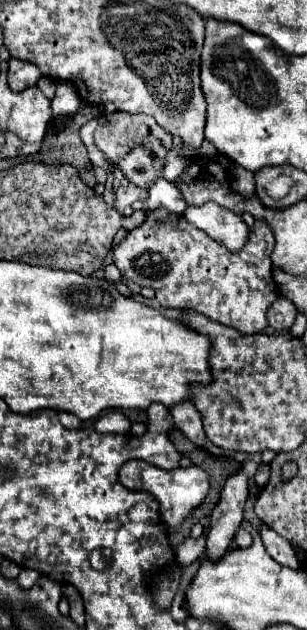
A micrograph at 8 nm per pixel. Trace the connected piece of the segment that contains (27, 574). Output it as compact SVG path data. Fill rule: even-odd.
M23 568L23 570L21 570L21 574L17 576L17 580L21 582L21 586L23 586L23 588L29 588L29 586L33 586L40 577L41 573L37 572L37 570Z

